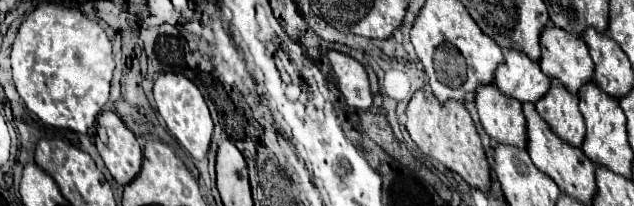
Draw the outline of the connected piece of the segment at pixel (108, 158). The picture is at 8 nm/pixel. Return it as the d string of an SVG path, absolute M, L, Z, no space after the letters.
M114 111L100 113L98 125L108 135L106 149L100 149L104 165L118 183L130 183L140 171L142 163L142 149L136 135L122 123L122 119Z

